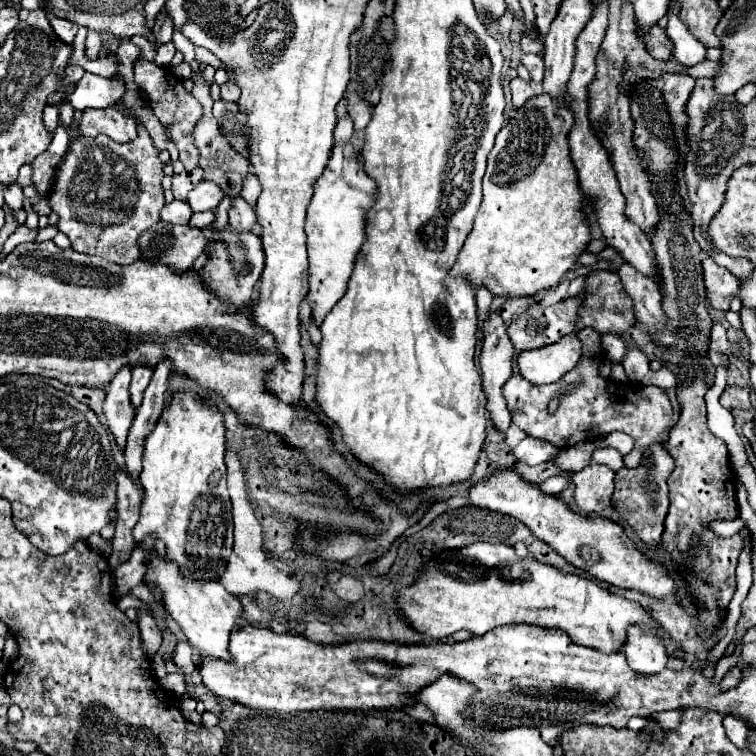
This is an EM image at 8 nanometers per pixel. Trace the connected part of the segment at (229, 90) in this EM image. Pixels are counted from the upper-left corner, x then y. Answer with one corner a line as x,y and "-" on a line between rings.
230,80
220,86
220,98
222,98
222,100
232,100
232,102
236,102
236,96
240,96
240,88
236,88

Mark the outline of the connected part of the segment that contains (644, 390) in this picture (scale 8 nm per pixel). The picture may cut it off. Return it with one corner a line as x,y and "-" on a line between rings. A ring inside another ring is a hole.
584,328
578,332
578,338
582,342
582,356
578,362
578,368
570,372
570,376
564,376
558,382
546,384
546,386
536,386
528,380
524,380
514,368
510,380
504,384
504,398
508,402
508,410
512,414
512,422
524,430
528,436
542,438
558,448
568,448
572,444
584,442
584,440
594,440
598,434
610,434
610,432
624,432
634,438
634,450
624,456
624,466
626,468
636,468
640,464
642,452
654,444
654,442
668,442
668,434
674,426
674,410
668,400
666,390
658,386
632,386
629,384
619,384
610,386
600,376
600,364
604,360
602,346
600,346
600,334
592,328
-
566,386
572,386
566,390
-
556,392
564,392
560,408
550,414
548,402
-
618,395
622,395
618,398

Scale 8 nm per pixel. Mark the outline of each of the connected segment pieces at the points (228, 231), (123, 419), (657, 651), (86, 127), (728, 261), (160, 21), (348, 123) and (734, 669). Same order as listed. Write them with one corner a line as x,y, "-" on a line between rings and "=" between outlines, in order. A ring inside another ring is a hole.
228,224
220,230
214,230
212,226
204,226
204,238
208,238
204,250
208,254
208,262
200,268
202,282
208,286
208,290
216,292
220,300
226,300
234,308
242,310
246,304
250,304
254,284
260,280
260,274
264,270
264,252
260,238
252,232
232,230
=
122,368
108,386
106,402
104,402
104,416
108,422
108,430
114,442
118,444
118,448
122,450
126,446
126,436
132,426
132,418
136,414
136,410
130,404
128,384
130,384
130,370
=
638,626
630,628
624,654
628,658
628,666
632,666
636,674
658,674
668,662
668,654
660,638
644,634
=
112,106
106,110
84,110
78,134
92,138
106,134
114,142
130,142
136,138
136,120
122,116
=
712,256
714,260
718,258
720,266
724,266
730,274
734,274
736,278
748,278
750,272
754,270
754,266
746,260
746,258
730,258
730,256
=
162,8
162,14
156,16
154,30
156,30
156,42
154,42
154,46
162,46
162,44
168,44
172,40
174,28
172,28
172,20
168,18
166,8
=
352,118
340,120
338,126
336,126
336,130
334,130
334,140
336,140
336,144
346,144
346,142
352,138
352,132
354,132
=
740,664
730,666
730,670
724,674
724,678
722,678
720,686
724,686
724,690
730,690
732,686
736,686
736,682
740,682
740,670
742,670
742,666
740,666

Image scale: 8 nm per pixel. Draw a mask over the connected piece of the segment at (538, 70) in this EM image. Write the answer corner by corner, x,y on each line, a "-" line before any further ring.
522,54
520,62
528,68
532,80
534,80
536,84
540,84
542,78
544,78
544,60
542,60
540,56
536,56
536,54

